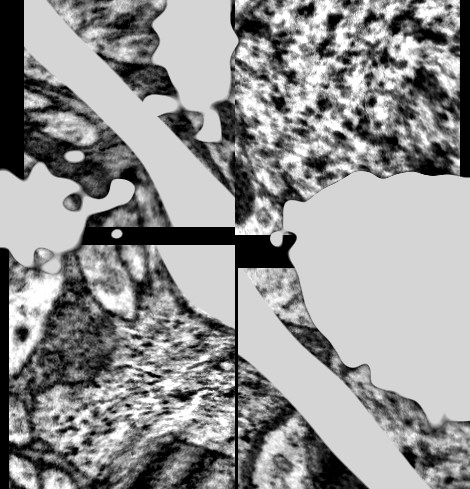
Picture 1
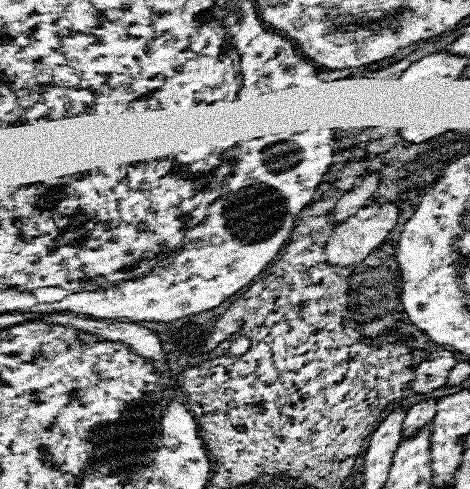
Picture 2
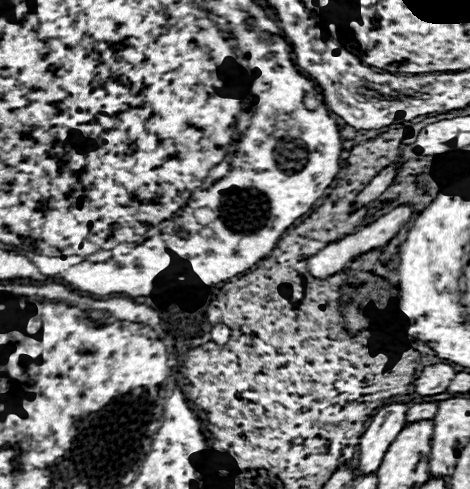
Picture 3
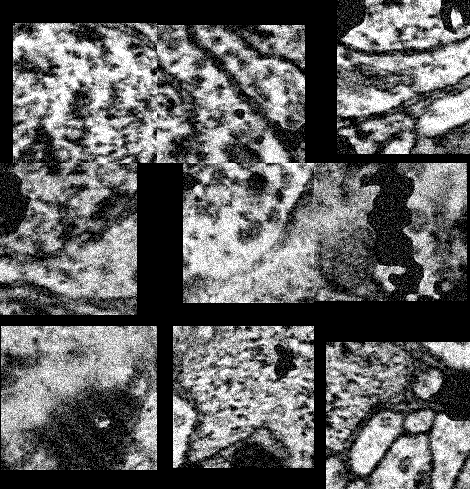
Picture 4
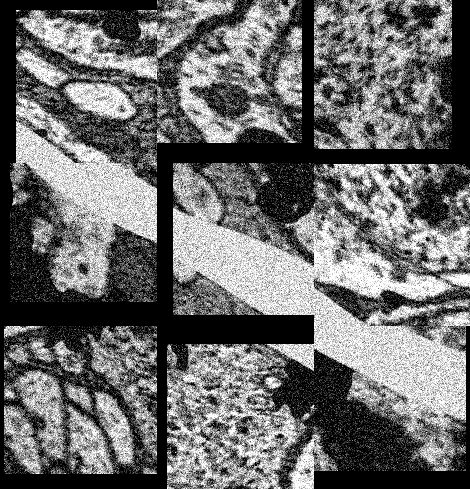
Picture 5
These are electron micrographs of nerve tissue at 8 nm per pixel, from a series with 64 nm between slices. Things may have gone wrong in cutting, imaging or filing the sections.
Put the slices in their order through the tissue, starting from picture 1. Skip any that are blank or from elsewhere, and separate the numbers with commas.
1, 2, 5, 3, 4

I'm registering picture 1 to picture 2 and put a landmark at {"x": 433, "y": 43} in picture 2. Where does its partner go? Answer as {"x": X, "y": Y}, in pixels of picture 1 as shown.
{"x": 47, "y": 94}

